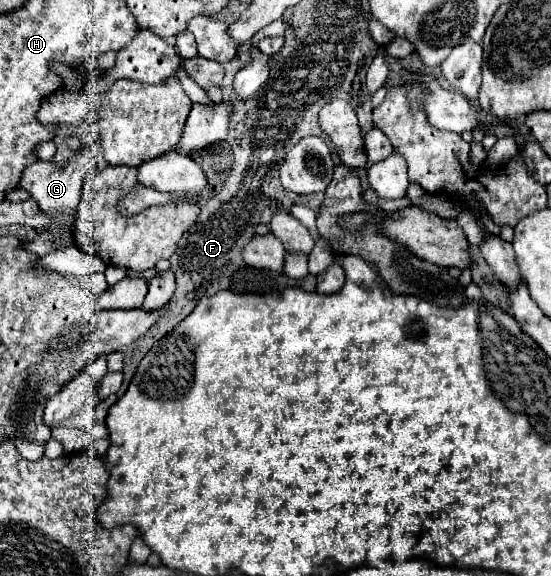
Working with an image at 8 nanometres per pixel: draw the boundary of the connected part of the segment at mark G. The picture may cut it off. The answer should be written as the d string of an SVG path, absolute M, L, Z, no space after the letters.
M85 146L63 168L59 168L55 162L43 162L43 160L27 166L19 186L25 188L37 200L39 208L43 208L47 214L59 214L59 212L67 212L67 210L77 210L83 180L91 172L95 172L95 168L97 168L97 154L93 152L93 146Z

